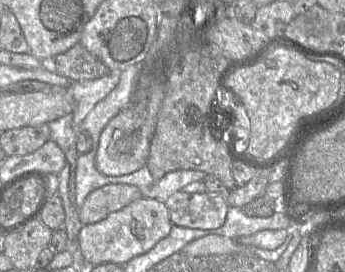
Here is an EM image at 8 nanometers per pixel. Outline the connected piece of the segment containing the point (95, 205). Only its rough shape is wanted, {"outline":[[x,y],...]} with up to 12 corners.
{"outline":[[103,186],[79,210],[82,225],[100,222],[141,198],[135,186]]}

